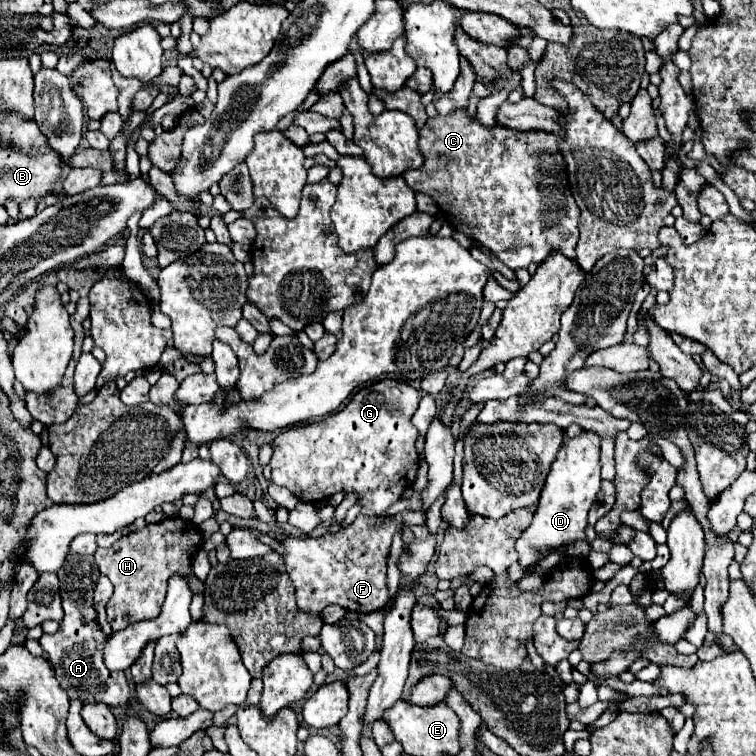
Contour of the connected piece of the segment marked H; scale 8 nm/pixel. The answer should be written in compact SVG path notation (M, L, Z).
M179 516L165 518L159 524L147 524L139 532L123 536L111 548L97 548L95 562L111 582L113 582L113 596L107 604L107 620L113 630L123 630L131 622L157 618L167 594L167 580L173 574L183 576L189 582L193 594L203 594L205 584L197 580L193 574L191 562L197 550L203 544L203 534L197 524L191 520L183 520Z

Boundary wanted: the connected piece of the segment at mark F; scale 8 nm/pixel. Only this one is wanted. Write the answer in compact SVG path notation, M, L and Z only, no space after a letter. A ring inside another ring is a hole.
M407 510L393 518L359 514L349 526L335 534L325 534L321 538L285 538L281 542L287 550L285 570L295 584L297 606L309 614L319 614L329 604L337 604L351 612L381 610L389 600L385 584L385 560L391 550L391 538L401 522L407 522L409 526L421 526L425 516L421 512Z

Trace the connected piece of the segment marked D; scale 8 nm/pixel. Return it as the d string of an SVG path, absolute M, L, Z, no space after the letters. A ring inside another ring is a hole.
M583 432L581 436L565 440L557 458L551 466L549 478L541 492L541 500L537 504L535 518L525 534L517 540L517 552L521 556L521 564L535 564L539 558L547 556L555 546L563 546L565 542L585 540L587 512L595 502L595 496L601 488L601 464L599 464L601 440L595 432Z

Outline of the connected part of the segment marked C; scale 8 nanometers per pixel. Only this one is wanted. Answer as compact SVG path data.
M457 110L457 112L453 112L453 114L449 114L449 116L445 116L445 118L441 118L441 116L437 116L435 120L427 120L427 124L423 126L423 130L419 132L419 146L421 146L421 152L423 152L423 156L425 156L425 164L419 168L419 170L409 170L409 172L405 172L403 174L403 178L405 178L405 182L407 182L407 186L413 190L413 192L423 192L423 194L427 194L427 196L431 196L437 204L439 204L439 208L441 208L441 212L445 214L445 218L447 218L447 222L455 228L455 230L459 230L459 232L463 232L465 236L469 236L471 240L477 240L477 242L481 242L485 248L489 248L505 266L509 266L509 268L527 268L529 264L541 264L541 262L545 262L549 256L551 256L551 252L561 252L563 256L567 256L567 258L571 258L571 260L575 260L577 262L577 256L575 256L575 244L577 244L577 240L579 240L579 228L577 228L577 222L579 222L579 208L577 208L577 204L575 204L575 200L573 200L573 196L571 196L571 192L569 192L569 182L565 182L565 160L561 158L561 152L559 152L559 144L561 144L561 138L557 138L555 134L551 134L551 132L519 132L519 130L511 130L511 128L505 128L505 126L495 126L495 128L491 128L491 130L487 130L487 128L483 128L477 120L469 120L467 118L467 112L461 112L461 110Z

